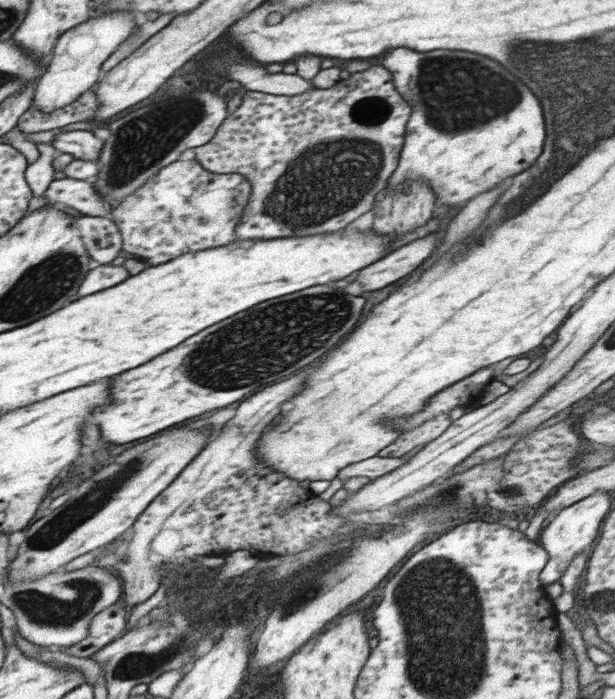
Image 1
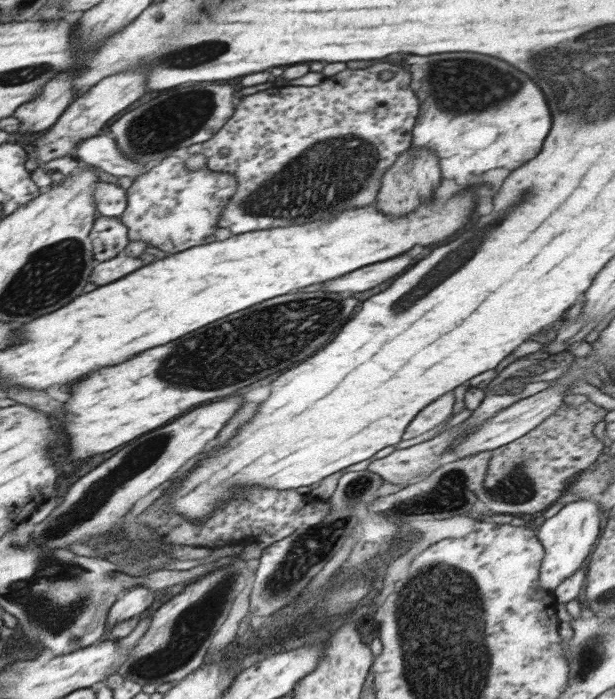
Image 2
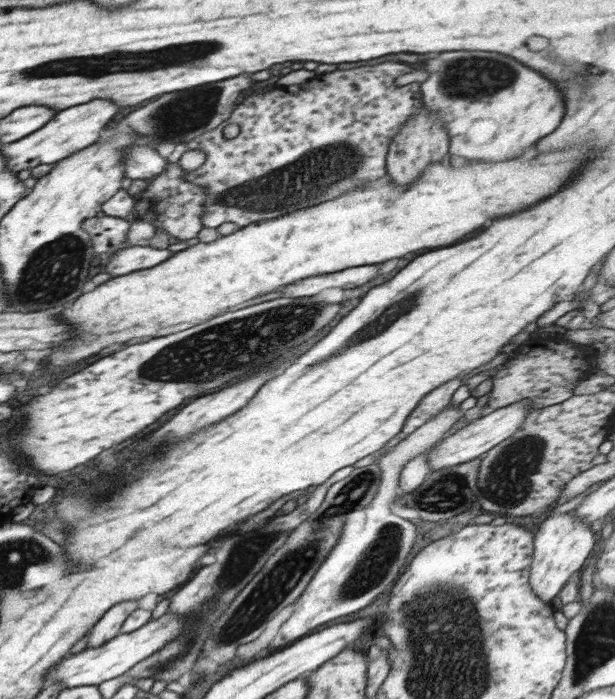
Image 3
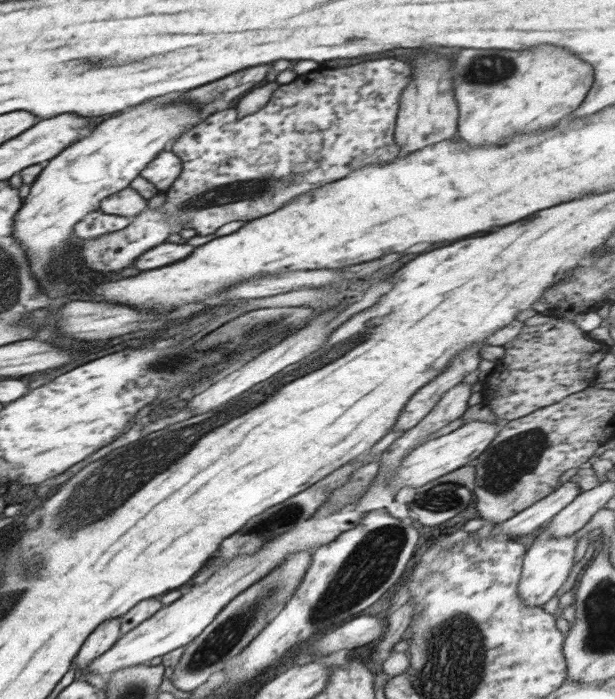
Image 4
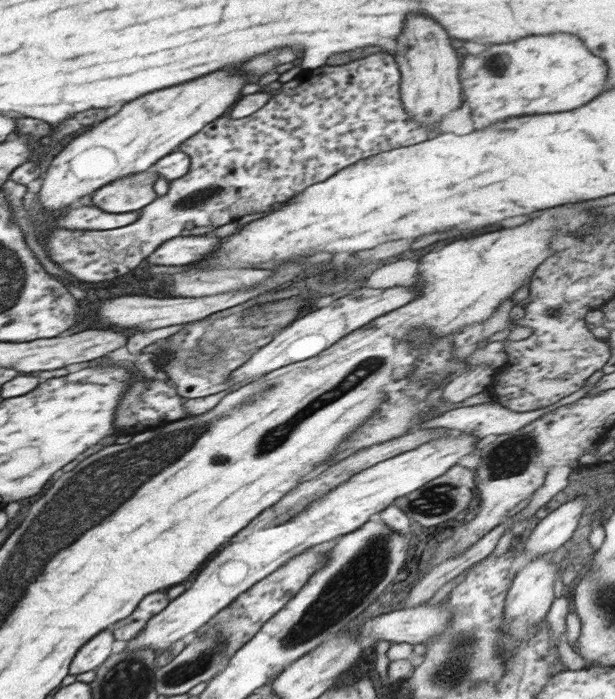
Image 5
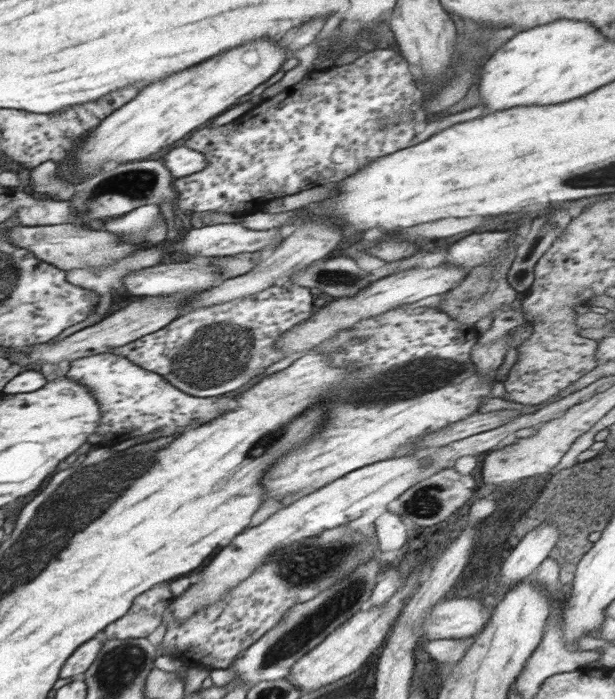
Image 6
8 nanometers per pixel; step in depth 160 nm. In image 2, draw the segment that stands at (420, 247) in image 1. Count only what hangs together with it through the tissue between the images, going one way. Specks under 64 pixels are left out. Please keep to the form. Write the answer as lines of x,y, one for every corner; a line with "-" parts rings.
406,252
402,256
396,256
394,260
370,264
366,268
354,270
338,279
328,280
328,284
324,282
324,290
328,290
328,292
348,292
348,290
364,292
364,290
370,290
370,288
394,278
400,272
404,272
410,264
414,264
414,256
410,252

